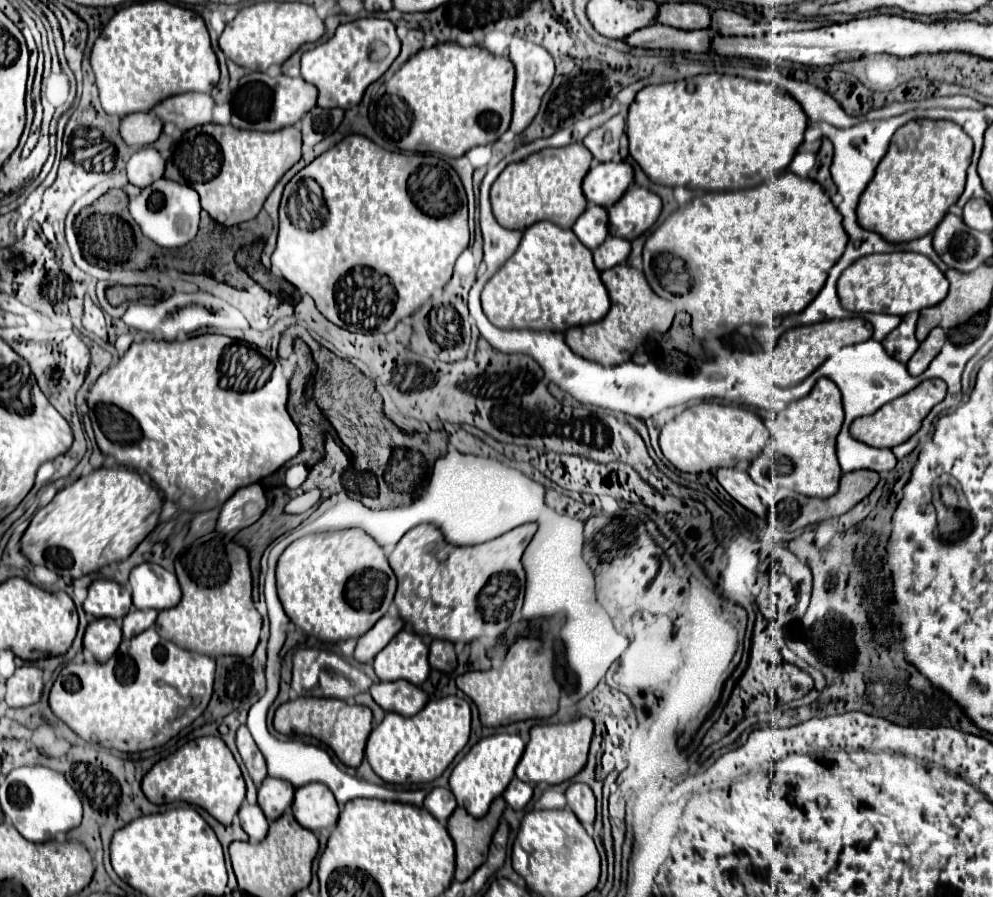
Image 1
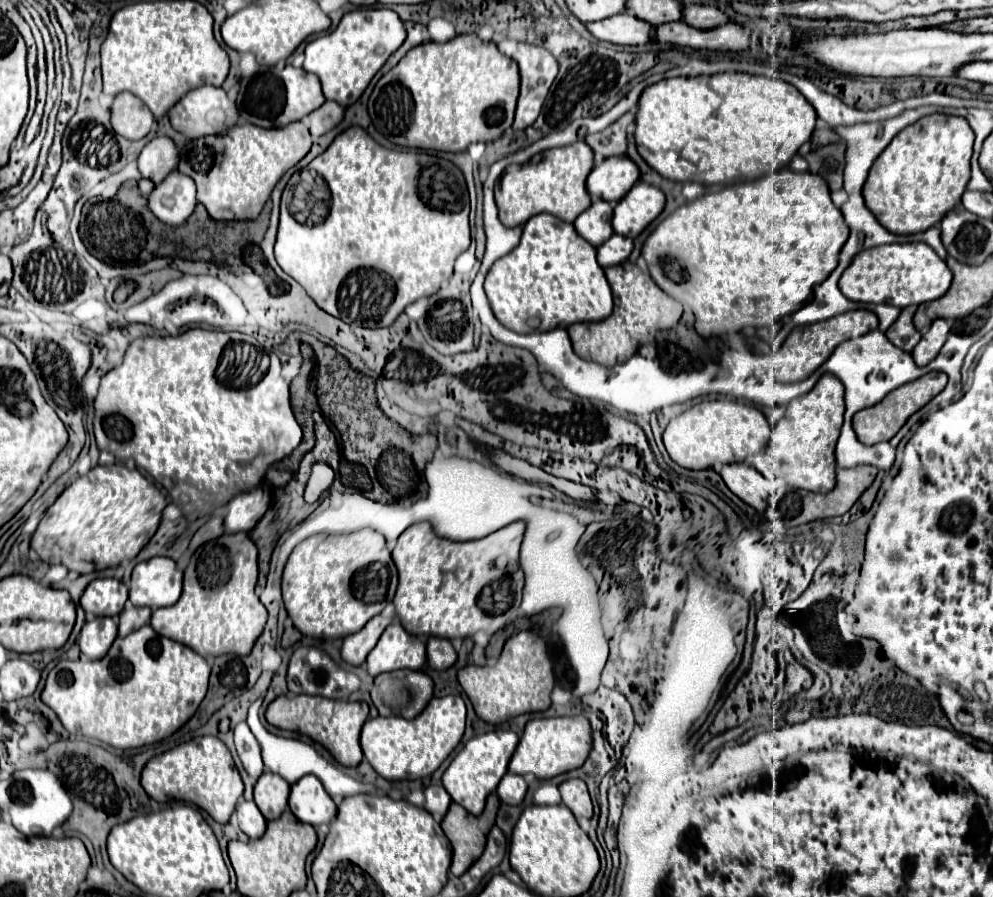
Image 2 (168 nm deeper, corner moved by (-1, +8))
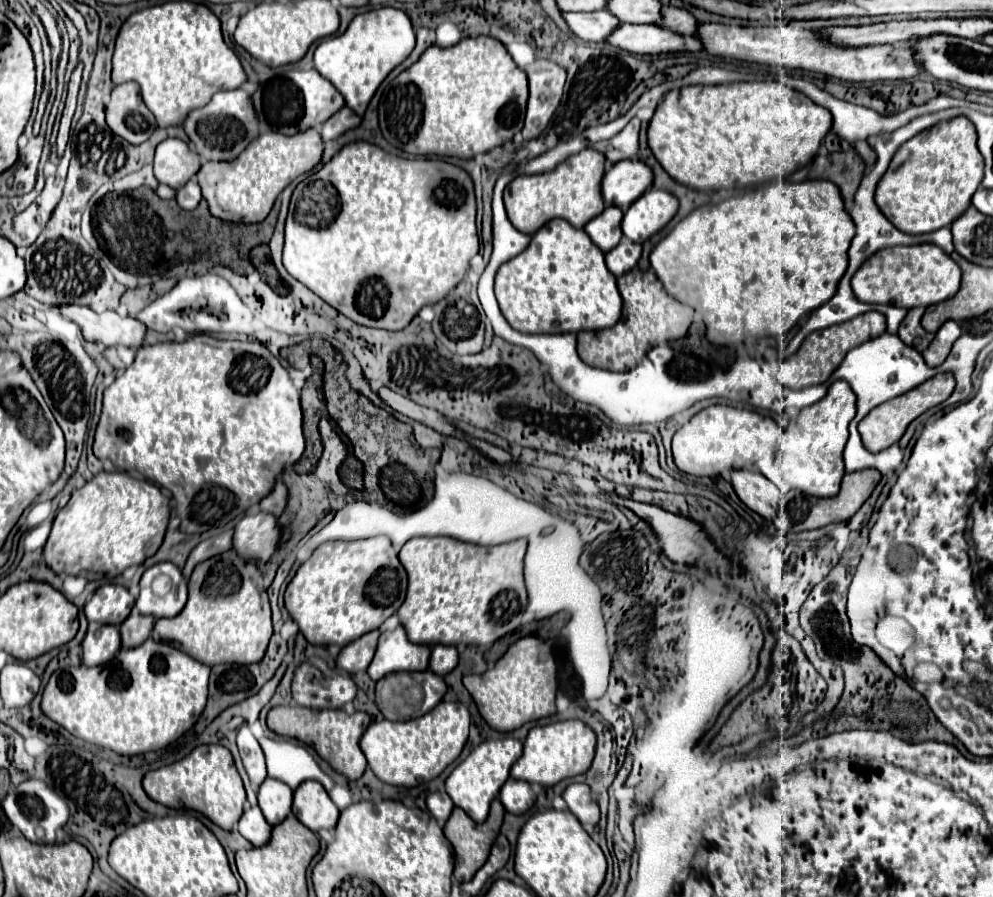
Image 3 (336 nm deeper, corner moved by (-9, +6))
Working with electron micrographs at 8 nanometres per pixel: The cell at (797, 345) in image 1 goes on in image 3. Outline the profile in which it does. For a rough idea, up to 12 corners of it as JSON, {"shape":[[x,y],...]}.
{"shape":[[865,312],[811,332],[779,362],[791,390],[823,384],[845,354],[885,332]]}

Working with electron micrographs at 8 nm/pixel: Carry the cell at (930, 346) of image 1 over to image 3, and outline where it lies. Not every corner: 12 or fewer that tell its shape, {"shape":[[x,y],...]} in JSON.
{"shape":[[947,320],[935,334],[923,358],[939,366],[961,336],[957,322]]}

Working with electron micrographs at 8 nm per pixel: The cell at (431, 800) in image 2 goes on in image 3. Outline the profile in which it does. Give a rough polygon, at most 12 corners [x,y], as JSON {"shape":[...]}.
{"shape":[[447,792],[427,796],[427,808],[439,826],[451,816],[455,804]]}

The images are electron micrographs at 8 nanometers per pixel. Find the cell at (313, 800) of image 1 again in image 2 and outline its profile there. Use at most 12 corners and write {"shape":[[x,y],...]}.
{"shape":[[317,776],[291,786],[291,812],[305,824],[329,824],[337,806]]}

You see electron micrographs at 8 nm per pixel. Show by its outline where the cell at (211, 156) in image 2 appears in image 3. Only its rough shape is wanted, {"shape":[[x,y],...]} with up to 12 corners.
{"shape":[[317,128],[259,134],[197,180],[215,218],[257,224],[323,154]]}

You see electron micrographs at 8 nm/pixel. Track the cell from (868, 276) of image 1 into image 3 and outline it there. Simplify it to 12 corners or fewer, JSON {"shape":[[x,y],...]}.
{"shape":[[933,244],[883,248],[853,274],[867,304],[917,308],[957,294]]}

